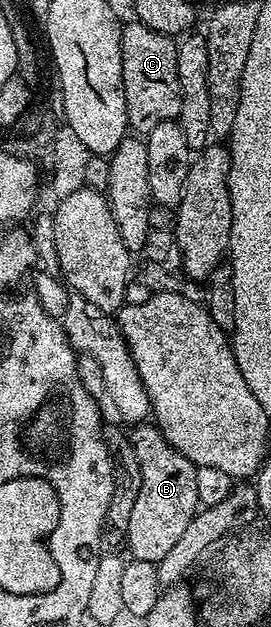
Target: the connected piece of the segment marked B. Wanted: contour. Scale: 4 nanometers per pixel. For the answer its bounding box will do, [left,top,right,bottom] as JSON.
[127,422,199,564]

